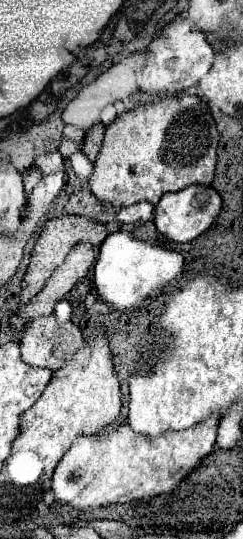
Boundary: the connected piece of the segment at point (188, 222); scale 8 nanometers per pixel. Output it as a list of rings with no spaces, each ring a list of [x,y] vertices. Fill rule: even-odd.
[[[189,186],[179,192],[167,192],[155,206],[155,226],[157,230],[173,242],[191,242],[203,234],[217,218],[221,210],[221,198],[211,186]]]

